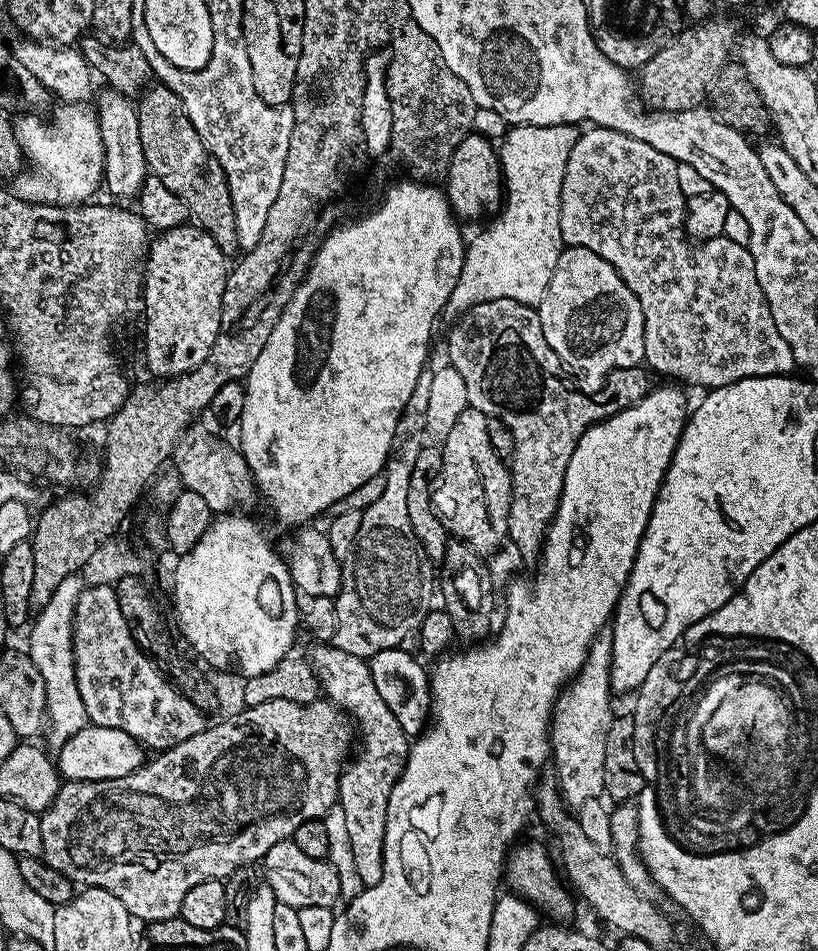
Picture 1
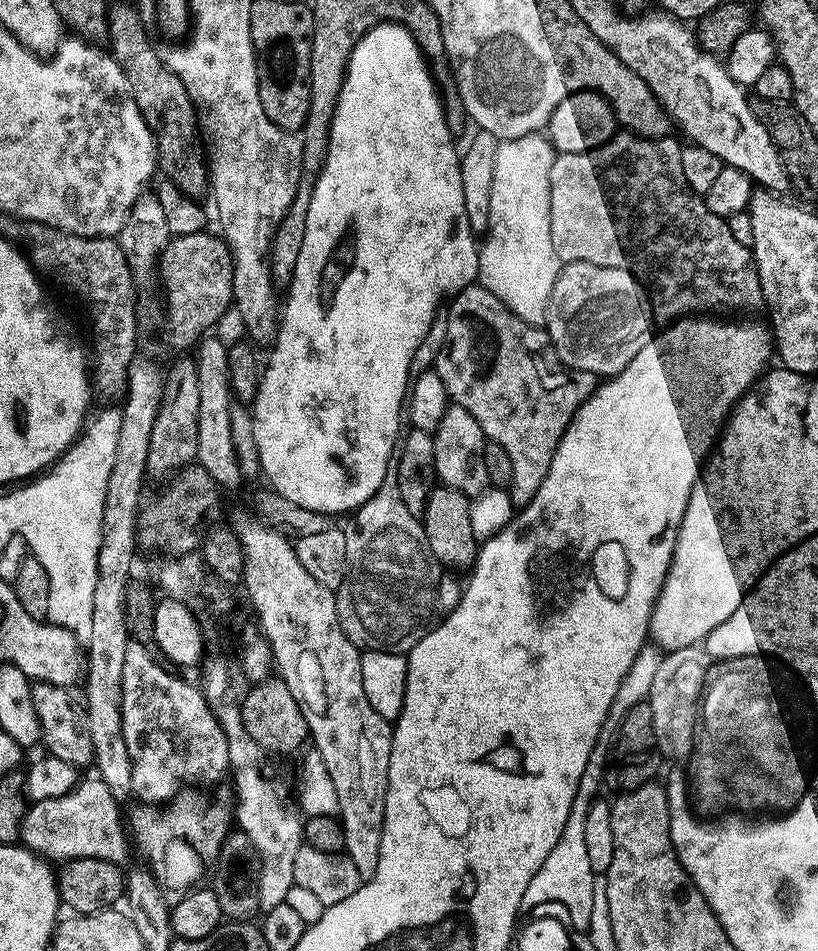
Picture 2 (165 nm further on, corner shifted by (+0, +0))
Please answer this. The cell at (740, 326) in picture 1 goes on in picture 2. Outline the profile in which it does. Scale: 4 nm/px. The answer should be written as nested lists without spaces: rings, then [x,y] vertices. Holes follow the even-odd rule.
[[[631,130],[617,131],[602,146],[594,150],[586,150],[578,154],[561,152],[556,157],[554,166],[550,166],[550,238],[554,238],[554,250],[562,262],[581,260],[594,266],[607,268],[624,268],[632,273],[644,285],[649,300],[652,301],[652,314],[657,321],[675,322],[693,314],[708,314],[711,308],[756,308],[764,304],[764,295],[760,289],[760,280],[756,277],[755,267],[750,266],[750,249],[739,243],[732,235],[727,219],[714,214],[706,206],[704,197],[688,189],[686,174],[682,174],[682,158],[680,157],[681,141],[667,136],[642,136]],[[716,244],[716,260],[704,260],[704,252]]]

